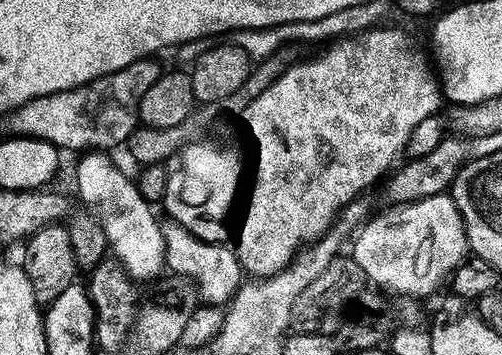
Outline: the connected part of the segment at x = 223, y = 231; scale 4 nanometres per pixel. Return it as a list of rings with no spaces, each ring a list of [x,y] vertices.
[[[205,140],[180,151],[174,162],[176,167],[168,170],[162,206],[168,209],[167,217],[171,221],[177,222],[203,242],[224,244],[231,234],[233,237],[234,223],[238,218],[236,205],[242,202],[240,185],[244,182],[244,162],[238,151],[218,143],[216,140]]]

